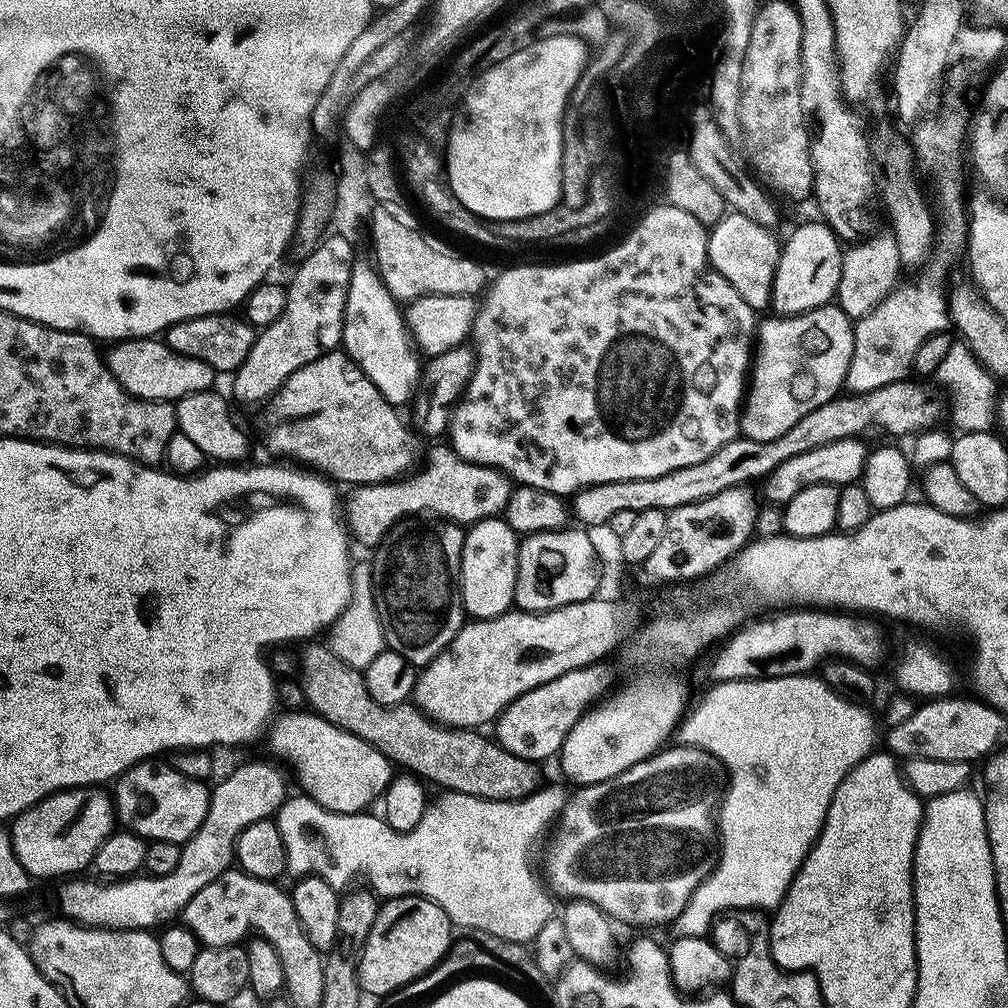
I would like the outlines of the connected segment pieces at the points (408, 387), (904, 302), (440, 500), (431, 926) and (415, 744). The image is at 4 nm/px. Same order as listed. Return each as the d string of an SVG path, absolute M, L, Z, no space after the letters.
M357 259L351 271L350 294L344 319L345 353L397 408L413 401L422 380L422 362L414 356L414 341L399 301L389 292L371 259Z
M933 259L916 282L898 286L866 318L855 323L855 350L847 371L845 387L849 393L870 393L905 381L911 374L914 356L930 338L951 327L948 286L950 268L946 261Z
M436 444L429 449L425 466L414 475L386 484L359 485L351 491L353 493L349 500L346 500L346 516L348 512L348 528L355 541L357 539L364 547L375 550L387 539L393 528L411 518L429 516L447 523L471 526L481 520L495 519L503 515L514 491L513 481L496 468L480 467L464 460L453 451L451 445L442 445Z
M422 896L389 899L383 905L360 955L360 986L372 996L388 996L434 971L448 957L454 927L442 906Z
M312 642L303 648L300 678L313 713L362 738L395 767L429 785L440 786L443 791L486 801L524 800L543 785L541 767L537 763L510 754L497 741L482 736L481 731L439 725L410 702L392 708L384 707L370 696L365 675L342 662L331 647Z

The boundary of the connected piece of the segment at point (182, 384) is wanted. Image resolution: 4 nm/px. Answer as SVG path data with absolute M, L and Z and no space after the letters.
M163 339L126 340L113 348L116 349L106 356L108 369L131 396L140 400L177 402L199 392L211 392L217 387L218 373L211 366L197 358L176 353Z

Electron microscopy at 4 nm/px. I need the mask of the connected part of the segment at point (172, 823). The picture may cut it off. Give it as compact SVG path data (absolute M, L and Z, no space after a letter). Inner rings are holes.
M145 762L135 764L127 774L115 781L114 803L117 821L127 831L138 834L143 840L187 844L206 822L212 793L208 784L178 774L168 762ZM164 763L164 764L160 764Z

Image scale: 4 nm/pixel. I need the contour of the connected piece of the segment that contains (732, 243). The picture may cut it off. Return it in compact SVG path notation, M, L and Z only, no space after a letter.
M741 214L725 215L711 229L708 249L712 265L730 281L734 290L746 298L751 308L766 309L772 302L772 284L776 281L776 268L780 262L782 244L776 241L771 227L764 227Z

